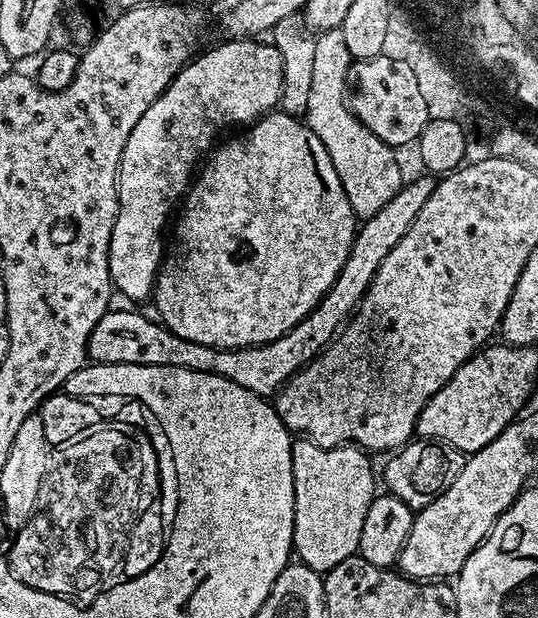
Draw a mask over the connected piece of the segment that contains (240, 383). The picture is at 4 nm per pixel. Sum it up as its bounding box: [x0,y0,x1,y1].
[87,176,436,399]

